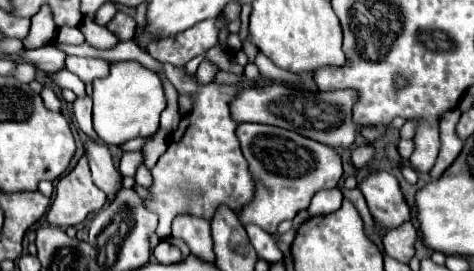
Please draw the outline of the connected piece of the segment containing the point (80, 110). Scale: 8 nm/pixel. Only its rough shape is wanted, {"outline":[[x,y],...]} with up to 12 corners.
{"outline":[[88,96],[74,102],[74,114],[82,132],[98,140],[92,126],[92,100]]}

